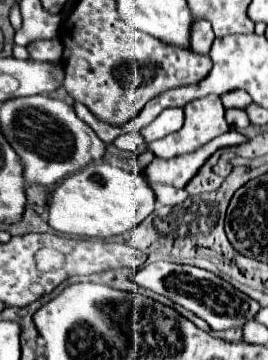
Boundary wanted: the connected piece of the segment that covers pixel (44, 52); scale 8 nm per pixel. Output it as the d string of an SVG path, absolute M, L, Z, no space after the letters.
M59 39L35 41L27 49L29 49L31 59L35 61L61 61L61 55L63 55L63 45Z

